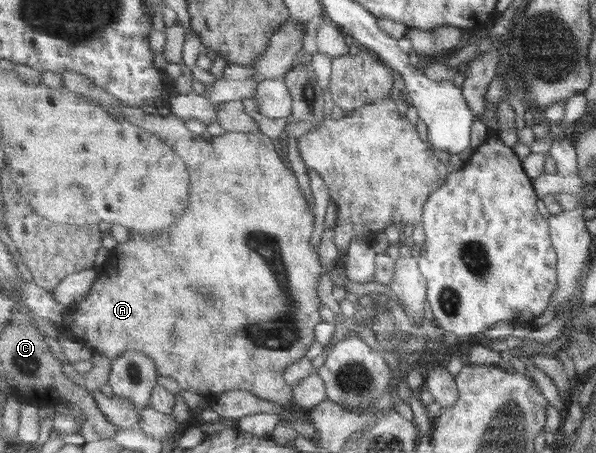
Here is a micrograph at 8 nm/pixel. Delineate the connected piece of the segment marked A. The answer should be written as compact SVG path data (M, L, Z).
M121 100L117 101L115 106L120 108L128 120L155 133L160 139L169 143L182 159L185 159L192 180L192 199L190 199L190 211L184 215L184 219L176 227L158 231L152 237L133 233L130 241L118 243L114 259L112 259L112 269L110 269L112 273L101 272L99 280L92 288L89 296L73 307L70 306L69 312L74 313L74 317L76 317L78 341L86 343L96 353L105 355L112 361L130 350L146 352L152 359L155 359L160 375L173 377L184 390L191 390L202 395L208 395L208 393L222 395L228 390L248 390L262 399L279 403L279 405L294 403L295 388L287 382L285 375L287 367L306 358L311 347L317 342L316 327L325 321L320 315L320 309L324 305L322 305L322 299L318 295L318 285L320 285L320 277L326 273L326 269L320 261L318 250L316 252L312 246L312 235L316 231L316 217L312 214L310 203L306 201L300 188L298 177L280 157L281 143L273 141L272 137L262 133L261 130L250 133L226 131L223 135L212 137L210 141L190 131L186 127L185 119L168 110L150 114L146 113L144 108L126 105Z

